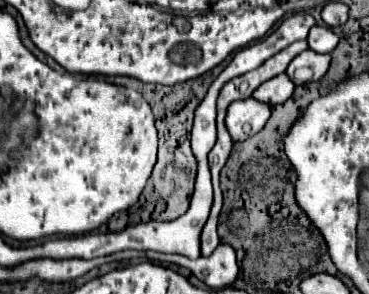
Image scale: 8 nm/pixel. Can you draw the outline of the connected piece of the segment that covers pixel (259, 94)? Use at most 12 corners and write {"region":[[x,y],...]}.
{"region":[[286,73],[264,81],[252,97],[268,105],[284,103],[294,91]]}

